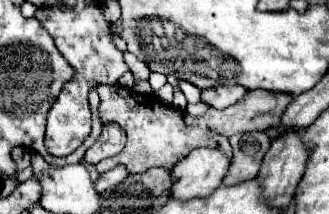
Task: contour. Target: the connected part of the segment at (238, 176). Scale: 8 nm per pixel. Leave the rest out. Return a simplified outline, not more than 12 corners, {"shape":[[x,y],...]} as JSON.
{"shape":[[267,132],[231,136],[223,184],[255,178],[271,144]]}

